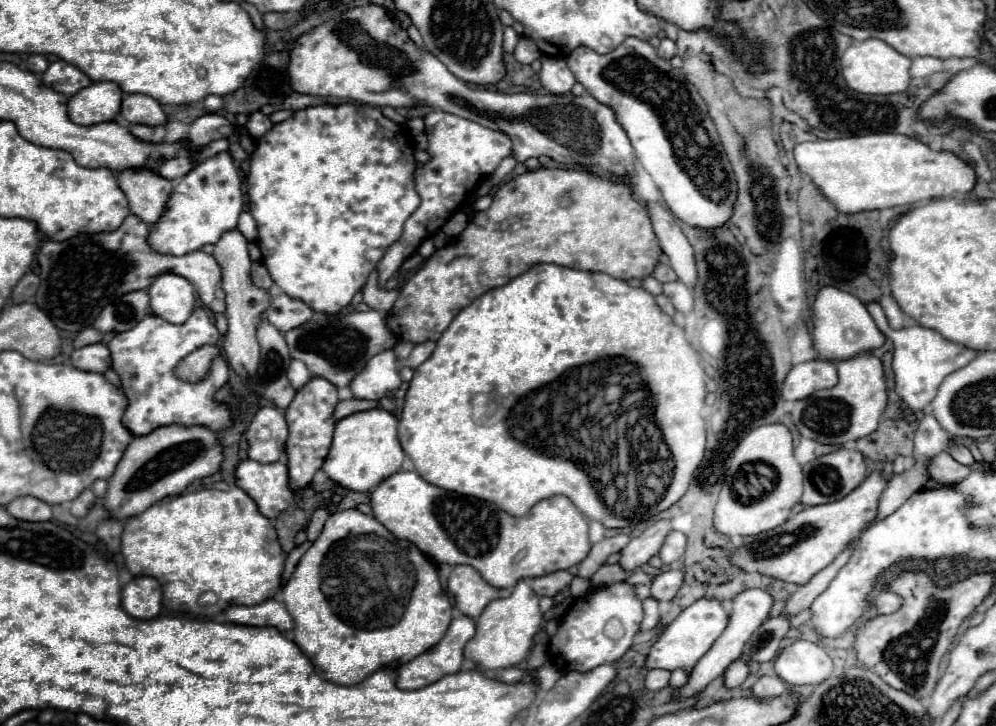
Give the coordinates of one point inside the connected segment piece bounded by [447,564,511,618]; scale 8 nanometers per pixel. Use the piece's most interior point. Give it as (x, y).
(471, 593)

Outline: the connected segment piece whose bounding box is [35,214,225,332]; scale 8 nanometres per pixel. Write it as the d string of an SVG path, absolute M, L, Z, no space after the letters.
M131 214L113 232L79 234L63 242L43 242L37 254L41 266L41 286L37 290L35 304L47 312L57 328L67 332L81 332L93 324L95 316L99 316L111 298L135 290L145 290L153 284L153 278L171 272L191 282L205 308L213 312L225 312L221 270L215 258L203 250L195 250L185 256L159 254L147 242L149 232L149 224Z

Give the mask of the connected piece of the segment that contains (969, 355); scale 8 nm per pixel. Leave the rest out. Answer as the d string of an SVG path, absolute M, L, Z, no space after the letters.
M877 302L867 304L867 310L871 314L871 318L875 320L877 328L893 342L895 350L893 350L893 372L895 372L895 392L899 394L899 398L909 406L909 410L919 412L925 410L931 400L935 398L939 384L945 380L945 376L949 376L951 372L963 368L965 364L969 364L977 352L949 342L943 336L939 336L939 332L923 328L923 326L909 326L905 330L893 330L887 324L887 318L883 316L883 308Z

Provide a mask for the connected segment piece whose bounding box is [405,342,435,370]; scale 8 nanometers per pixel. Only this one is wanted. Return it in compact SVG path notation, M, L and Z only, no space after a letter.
M421 342L421 344L417 344L417 346L413 348L413 352L411 352L409 358L405 360L405 364L415 370L419 364L423 364L423 362L431 356L433 350L435 350L435 342Z

